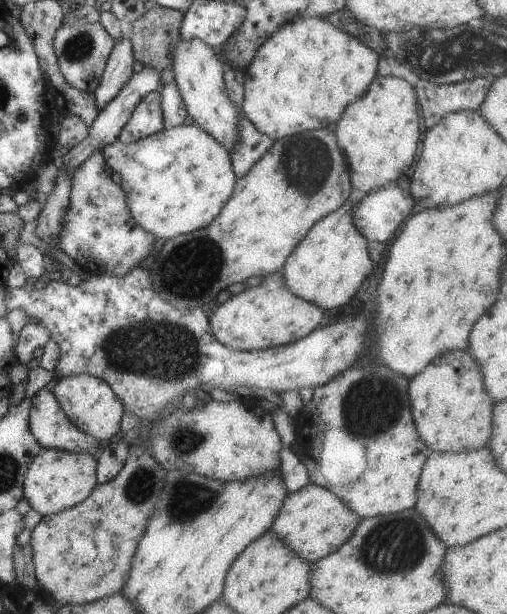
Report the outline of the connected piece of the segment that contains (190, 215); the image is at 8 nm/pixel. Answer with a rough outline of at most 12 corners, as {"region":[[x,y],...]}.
{"region":[[196,125],[100,152],[161,241],[207,226],[236,179]]}

